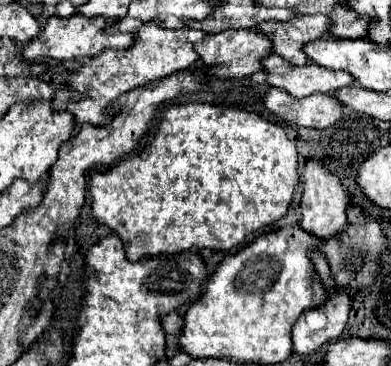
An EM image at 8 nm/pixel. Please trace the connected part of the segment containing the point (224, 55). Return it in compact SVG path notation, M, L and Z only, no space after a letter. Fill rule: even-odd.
M227 29L227 31L205 37L201 43L197 43L195 51L201 55L203 63L211 67L209 69L211 75L245 77L263 69L261 61L271 53L271 39L257 29Z

